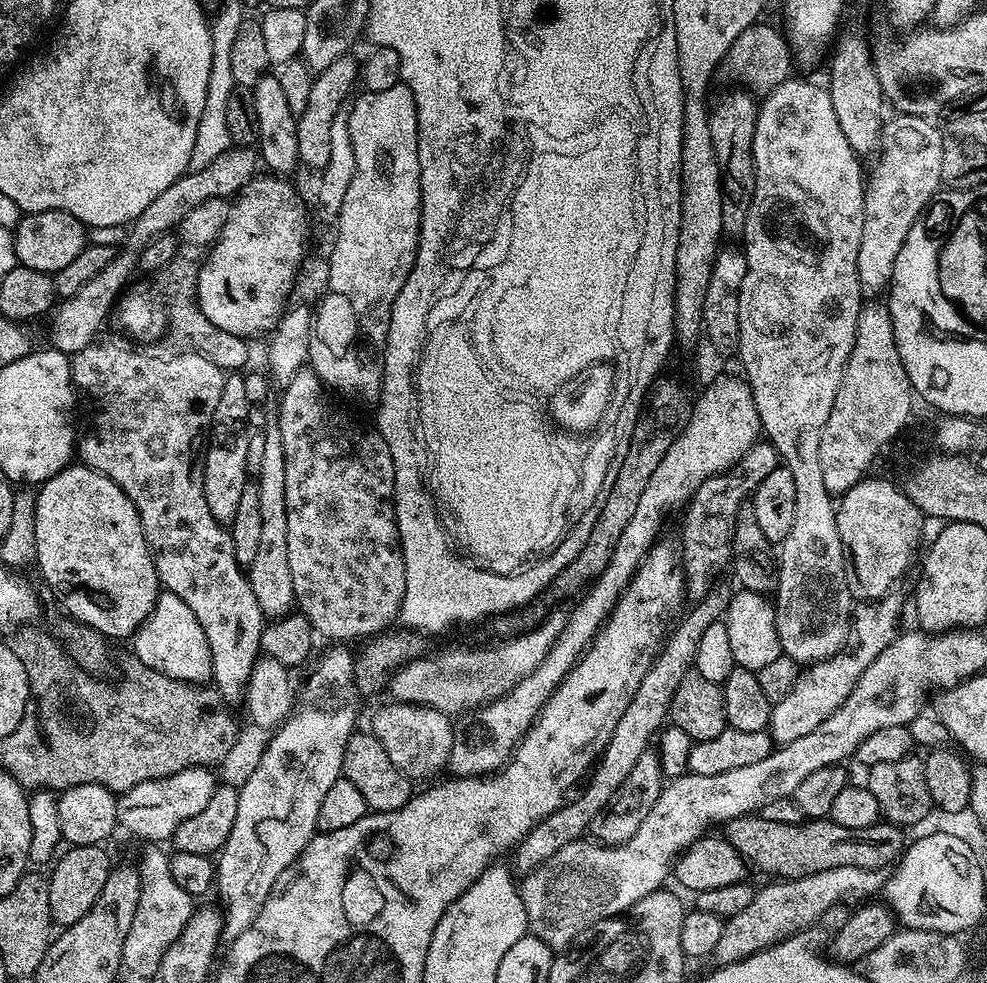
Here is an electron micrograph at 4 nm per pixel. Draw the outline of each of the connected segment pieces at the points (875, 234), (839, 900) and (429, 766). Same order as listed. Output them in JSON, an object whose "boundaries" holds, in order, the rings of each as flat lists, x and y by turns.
{"boundaries":[[[896,114,893,117,885,123,884,131,880,133,876,169,867,177,864,190,864,237,860,243,858,266,862,269,860,286,865,293,883,293,887,289,894,270,894,258,898,258,898,250,902,250,902,242,906,242,910,226,914,226,916,219,923,216,925,208,942,188,943,131,935,128,933,121,926,116]],[[840,866,834,870,822,870,818,874,799,876,797,880,777,879,775,882,768,882,764,889,761,887,756,891,754,902,750,902,746,910,724,921,722,938,718,938,714,951,715,963,733,964,778,942,789,940,797,932,819,925,826,910,834,907,835,904,843,905,849,902,848,900,859,901,873,897,870,895,874,892,879,893,883,889,885,879,885,873,875,868]],[[387,703,373,714,370,731,382,742,396,769,409,778,417,778,434,771,439,764,447,765,454,739,449,713,427,708,424,704]]]}

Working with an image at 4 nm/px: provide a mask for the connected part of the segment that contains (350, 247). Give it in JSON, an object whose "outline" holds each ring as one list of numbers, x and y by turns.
{"outline":[[403,82,390,86,390,90,364,92,358,96,351,101,352,108,350,104,347,109,356,169,346,190,346,198,342,198,338,234,326,277,326,285,340,299,340,304,336,304,335,294,328,292,321,298,320,305,315,305,307,363,325,388,337,397,345,396,348,400,375,405,384,387,384,343,388,337,394,298,398,298,398,290,402,290,420,248,420,169,416,166,392,168,385,174,384,184,376,184,380,180,380,152,404,152,407,148,409,151,416,143,418,118,414,94]]}

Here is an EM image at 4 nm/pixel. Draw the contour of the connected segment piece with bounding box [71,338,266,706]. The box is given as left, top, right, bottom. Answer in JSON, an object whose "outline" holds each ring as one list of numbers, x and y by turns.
{"outline":[[97,338,89,342,82,350,78,350,71,357,72,361,72,382,76,391,81,397,88,399,92,407,89,414,88,433,81,435,78,440,78,456,87,467,93,468,95,472,101,472,110,482,114,482,134,502,138,510,138,518,142,522,142,534,148,543,148,549,152,555,152,561,156,567,156,573,160,579,163,591,178,594,186,606,190,606,194,618,198,618,198,626,202,626,202,634,210,646,210,662,212,663,211,683,217,692,224,699,225,705,239,705,244,699,244,689,250,682,250,674,254,670,258,657,261,655,260,639,266,627,266,618,254,599,254,590,250,590,248,573,234,558,234,546,232,545,231,531,225,525,219,524,210,514,210,506,206,506,206,494,204,493,204,453,206,451,206,433,214,418,214,410,218,406,218,398,222,398,222,386,226,372,213,364,208,358,200,353,190,352,181,356,170,357,157,354,158,356,147,356,144,352,135,352,116,340,104,340]]}

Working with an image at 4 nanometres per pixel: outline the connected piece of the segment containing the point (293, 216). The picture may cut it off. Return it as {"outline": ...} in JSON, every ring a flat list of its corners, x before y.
{"outline":[[260,174,246,185,243,190,231,201,228,217,220,231,220,237,210,245,207,249,200,273,197,278,197,296,196,300,200,304,202,314,206,316,218,328,224,330,227,334,239,336,243,338,251,338,250,336,260,336,263,332,271,333,280,319,283,318,286,305,289,303,288,295,292,292,292,283,297,283,300,275,300,263,304,261,306,255,306,247,304,248,304,232,306,236,306,228,300,223,303,222,304,216,300,213,300,200,296,197,296,192,287,184,287,179,281,178,276,174]]}

